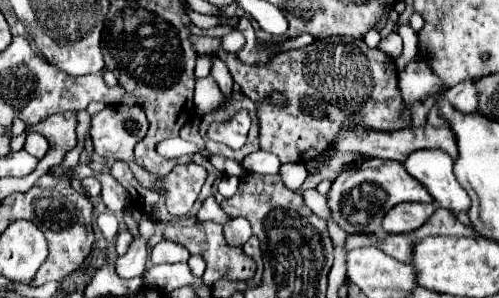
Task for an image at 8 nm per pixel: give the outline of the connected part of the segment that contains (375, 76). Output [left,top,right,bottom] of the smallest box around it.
[224,39,410,163]

